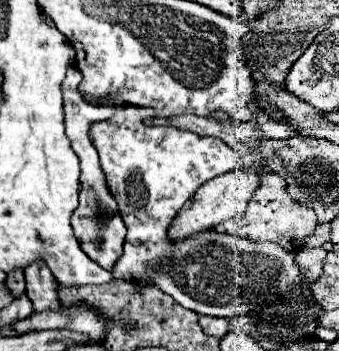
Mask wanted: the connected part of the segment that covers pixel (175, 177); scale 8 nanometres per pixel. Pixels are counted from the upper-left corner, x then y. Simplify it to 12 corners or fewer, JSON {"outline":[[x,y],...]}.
{"outline":[[144,127],[90,139],[128,227],[114,279],[226,319],[306,299],[286,251],[208,231],[168,239],[226,141]]}

